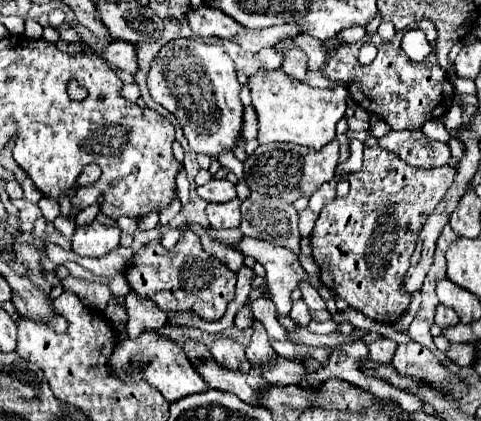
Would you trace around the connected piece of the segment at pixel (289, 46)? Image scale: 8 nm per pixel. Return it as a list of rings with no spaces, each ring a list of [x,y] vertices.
[[[287,40],[277,42],[277,48],[285,48],[283,64],[281,64],[285,74],[293,76],[297,80],[303,80],[307,76],[307,56],[305,56],[305,52],[299,50],[293,42],[287,42]]]

